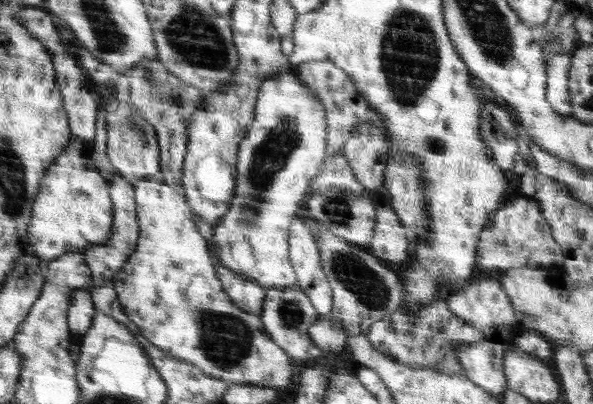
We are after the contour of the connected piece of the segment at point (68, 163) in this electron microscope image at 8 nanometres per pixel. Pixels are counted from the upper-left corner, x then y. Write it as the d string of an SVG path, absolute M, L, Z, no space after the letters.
M73 135L69 147L61 154L61 157L57 158L57 161L45 174L41 195L37 199L37 205L34 208L33 219L31 220L29 241L37 255L46 264L71 252L87 252L93 246L100 246L102 243L105 245L105 242L109 242L109 238L113 236L116 212L110 187L111 183L97 165L94 152L95 148L92 143L87 142L81 136Z

